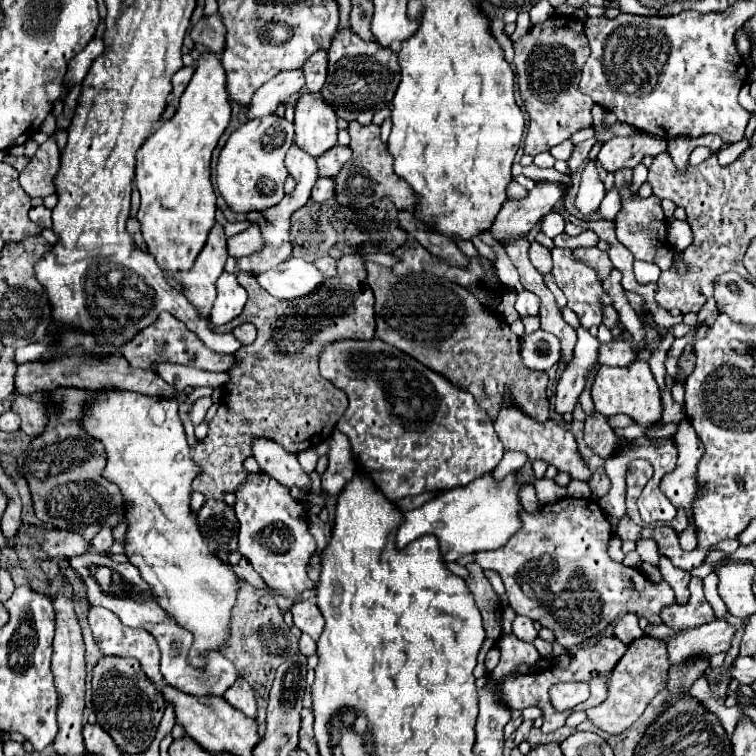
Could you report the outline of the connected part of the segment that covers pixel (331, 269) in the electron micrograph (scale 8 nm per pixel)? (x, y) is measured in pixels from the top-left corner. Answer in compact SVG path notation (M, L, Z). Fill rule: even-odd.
M324 255L324 257L316 259L314 265L316 265L316 269L318 269L324 277L334 277L334 275L336 275L336 259L330 257L330 255Z

